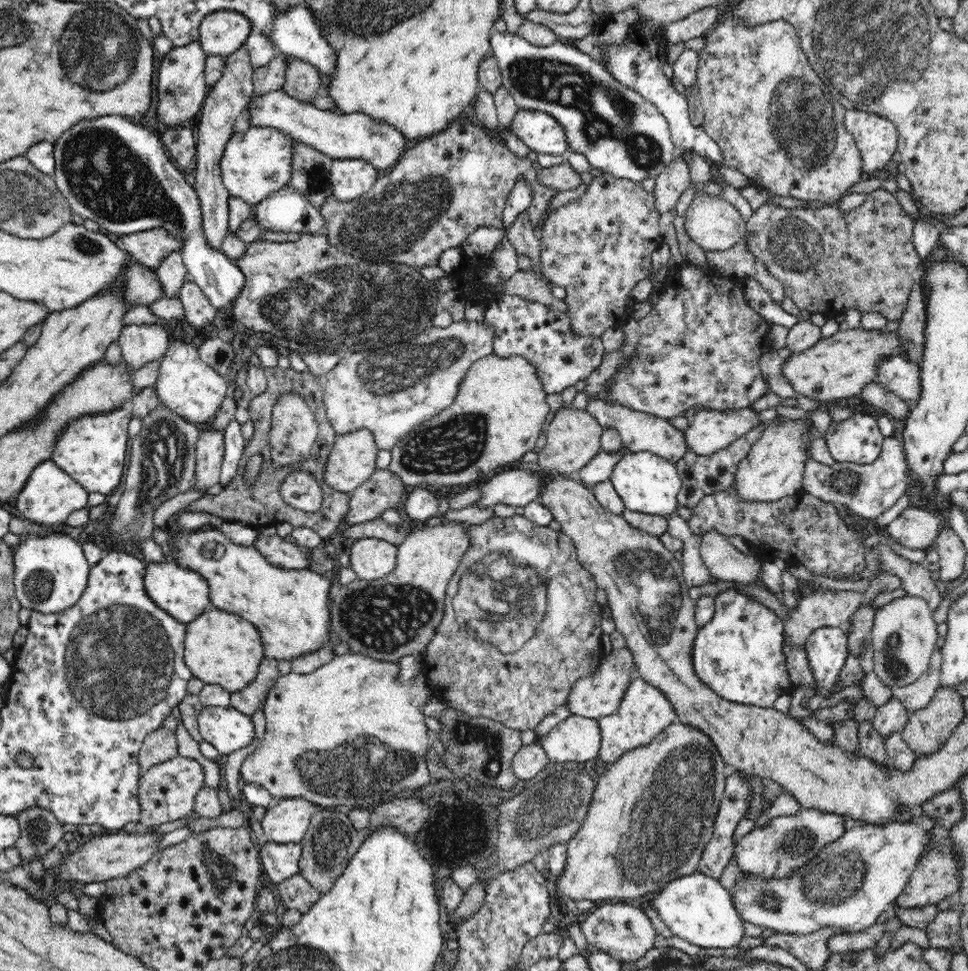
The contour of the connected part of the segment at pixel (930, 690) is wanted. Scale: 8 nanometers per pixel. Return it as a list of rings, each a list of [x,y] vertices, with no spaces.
[[[934,648],[926,673],[922,673],[918,680],[910,686],[894,687],[893,696],[902,701],[909,712],[916,712],[924,708],[940,688],[941,677],[941,649]]]

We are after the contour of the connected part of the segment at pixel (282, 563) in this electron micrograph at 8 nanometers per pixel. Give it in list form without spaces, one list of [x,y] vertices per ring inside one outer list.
[[[259,532],[253,546],[270,564],[280,568],[306,569],[308,566],[308,559],[302,553],[303,549],[278,535],[268,537]]]

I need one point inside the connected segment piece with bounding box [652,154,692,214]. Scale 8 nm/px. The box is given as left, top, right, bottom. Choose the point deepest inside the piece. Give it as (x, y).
(672, 182)

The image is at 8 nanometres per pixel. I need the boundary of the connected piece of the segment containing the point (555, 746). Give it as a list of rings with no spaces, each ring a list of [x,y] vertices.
[[[570,715],[557,724],[540,744],[549,762],[586,762],[598,756],[601,733],[598,721]]]

